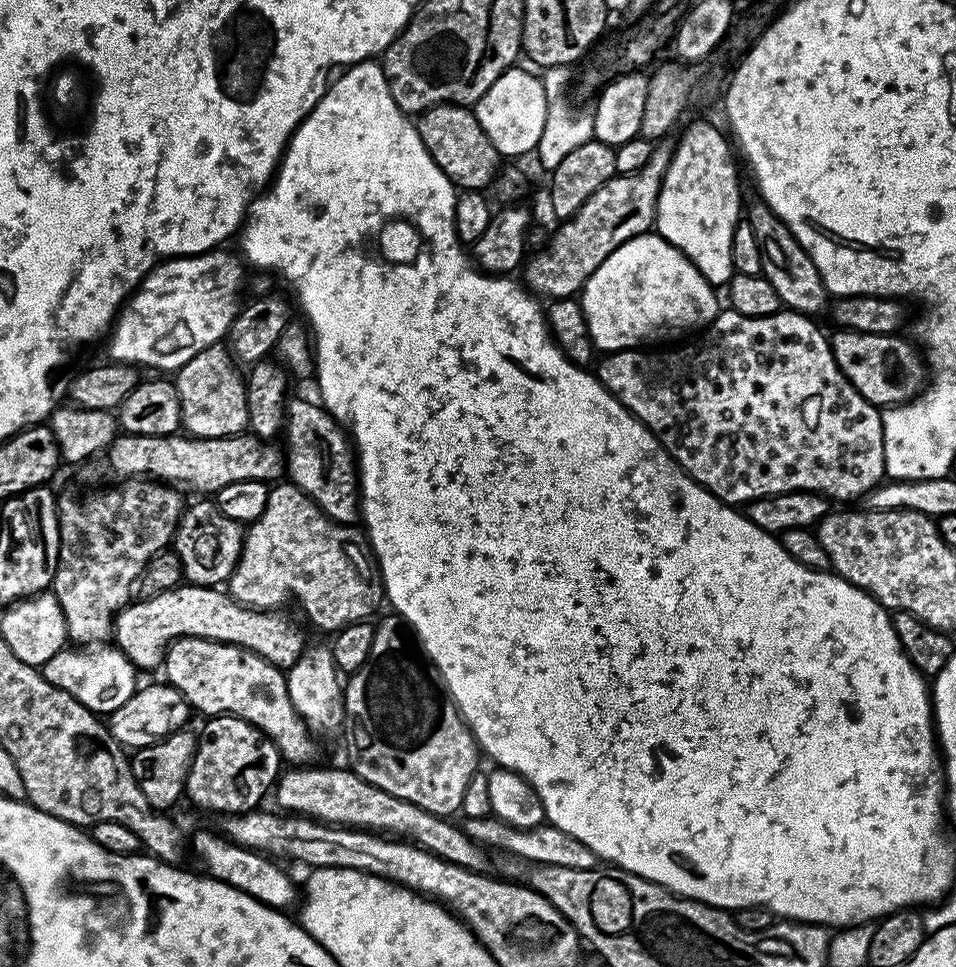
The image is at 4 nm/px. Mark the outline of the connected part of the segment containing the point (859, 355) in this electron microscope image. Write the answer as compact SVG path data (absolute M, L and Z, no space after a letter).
M847 330L833 331L830 336L834 362L838 370L866 398L877 406L899 406L915 397L920 388L922 360L903 340L903 335L866 334Z

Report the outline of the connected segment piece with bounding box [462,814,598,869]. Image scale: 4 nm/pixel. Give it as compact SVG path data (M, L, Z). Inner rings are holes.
M485 814L485 816L470 817L468 821L463 821L462 827L465 834L477 844L487 846L489 849L501 848L501 853L520 856L529 864L540 863L550 867L578 869L595 869L598 864L598 857L584 843L547 822L541 824L539 828L514 828L502 822L497 816Z

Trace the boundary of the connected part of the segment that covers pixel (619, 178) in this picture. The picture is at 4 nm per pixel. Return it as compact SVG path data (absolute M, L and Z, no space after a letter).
M653 151L650 162L642 166L640 172L629 176L617 174L606 182L606 186L598 186L581 208L559 225L560 229L553 234L548 249L527 261L523 283L540 298L575 297L583 289L584 281L598 270L598 266L602 266L611 252L622 246L622 242L643 236L653 227L660 184L671 161L671 151Z

